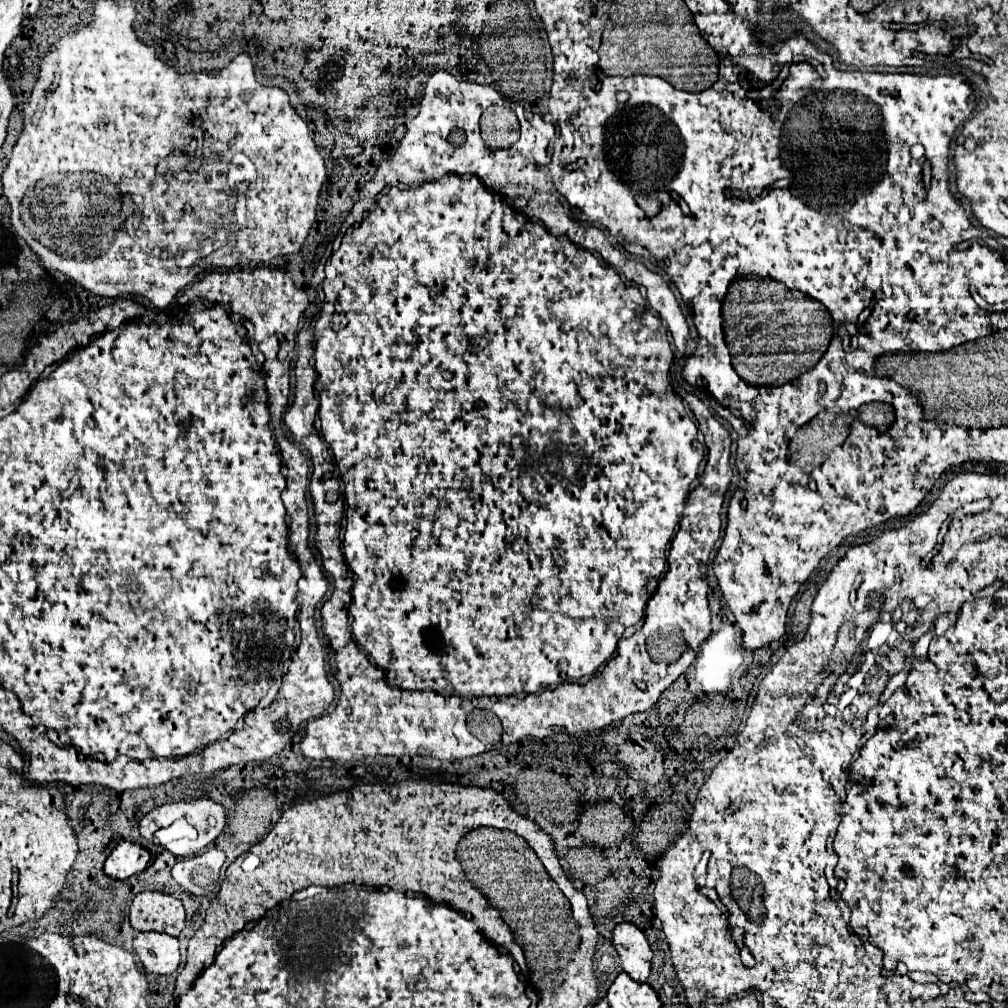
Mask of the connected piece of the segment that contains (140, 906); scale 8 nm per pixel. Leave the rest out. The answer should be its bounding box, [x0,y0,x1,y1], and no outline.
[131,891,185,937]

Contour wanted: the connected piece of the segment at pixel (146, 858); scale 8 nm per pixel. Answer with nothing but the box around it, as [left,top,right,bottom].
[105,841,153,881]

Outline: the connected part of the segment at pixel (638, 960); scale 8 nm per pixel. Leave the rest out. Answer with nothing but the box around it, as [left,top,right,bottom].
[611,921,653,983]

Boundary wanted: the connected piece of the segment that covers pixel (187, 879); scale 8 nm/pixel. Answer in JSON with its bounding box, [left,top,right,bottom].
[173,849,225,895]

